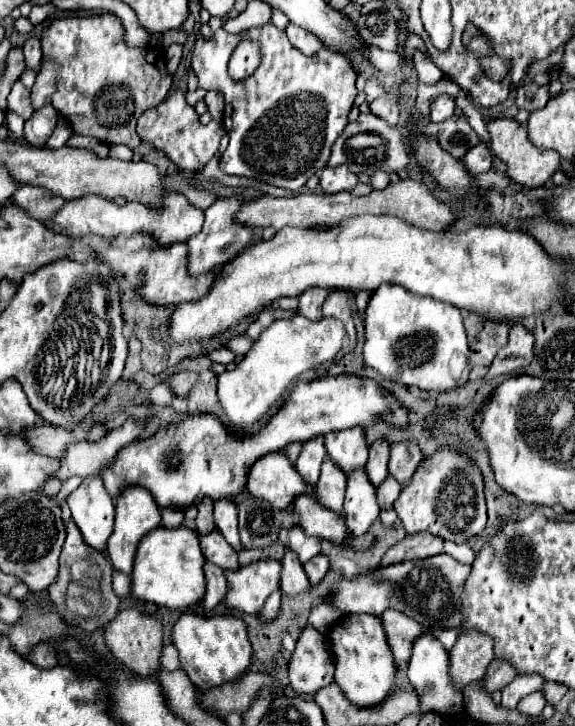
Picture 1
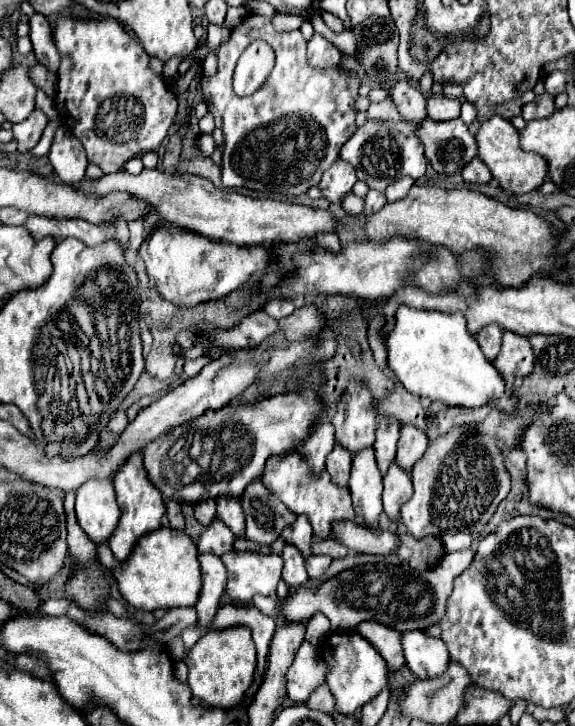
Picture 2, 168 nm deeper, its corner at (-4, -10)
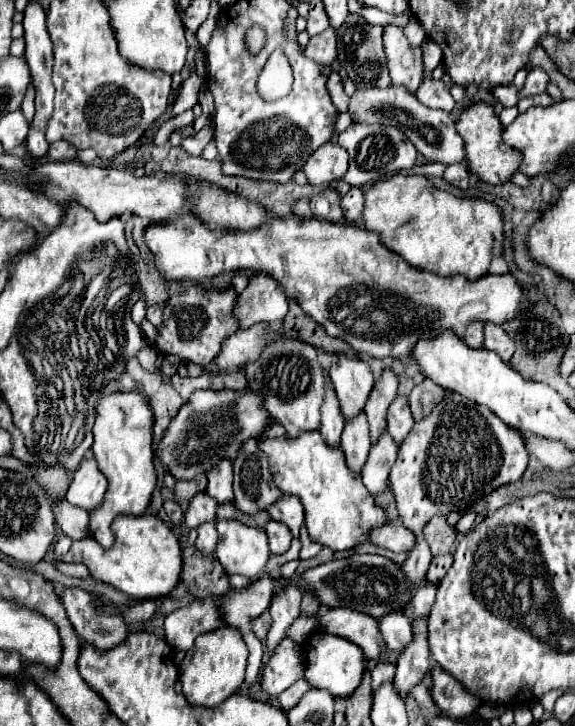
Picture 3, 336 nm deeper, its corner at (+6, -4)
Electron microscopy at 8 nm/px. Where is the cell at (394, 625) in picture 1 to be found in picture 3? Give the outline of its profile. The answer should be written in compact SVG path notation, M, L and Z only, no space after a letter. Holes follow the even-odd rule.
M324 610L320 626L330 634L358 644L368 660L376 660L384 648L378 622L368 614L354 614L354 610Z

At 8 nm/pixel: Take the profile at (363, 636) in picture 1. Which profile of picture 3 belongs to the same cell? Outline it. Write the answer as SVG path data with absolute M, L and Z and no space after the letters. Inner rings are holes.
M314 632L304 644L304 648L306 648L306 674L304 676L312 688L328 690L334 698L348 698L358 688L366 672L366 658L364 658L364 652L358 646L354 646L354 642L346 638L338 638L328 632Z

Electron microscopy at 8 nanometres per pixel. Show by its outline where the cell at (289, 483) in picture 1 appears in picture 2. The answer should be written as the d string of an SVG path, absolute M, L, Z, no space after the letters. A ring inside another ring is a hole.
M288 452L284 456L272 456L266 462L266 472L262 474L262 482L272 490L274 496L278 496L294 514L306 514L312 522L314 534L318 538L330 538L332 536L332 524L336 520L352 520L356 524L364 524L360 516L356 516L352 508L352 498L348 492L348 486L340 488L334 484L326 470L320 474L312 474L306 460L298 452Z

